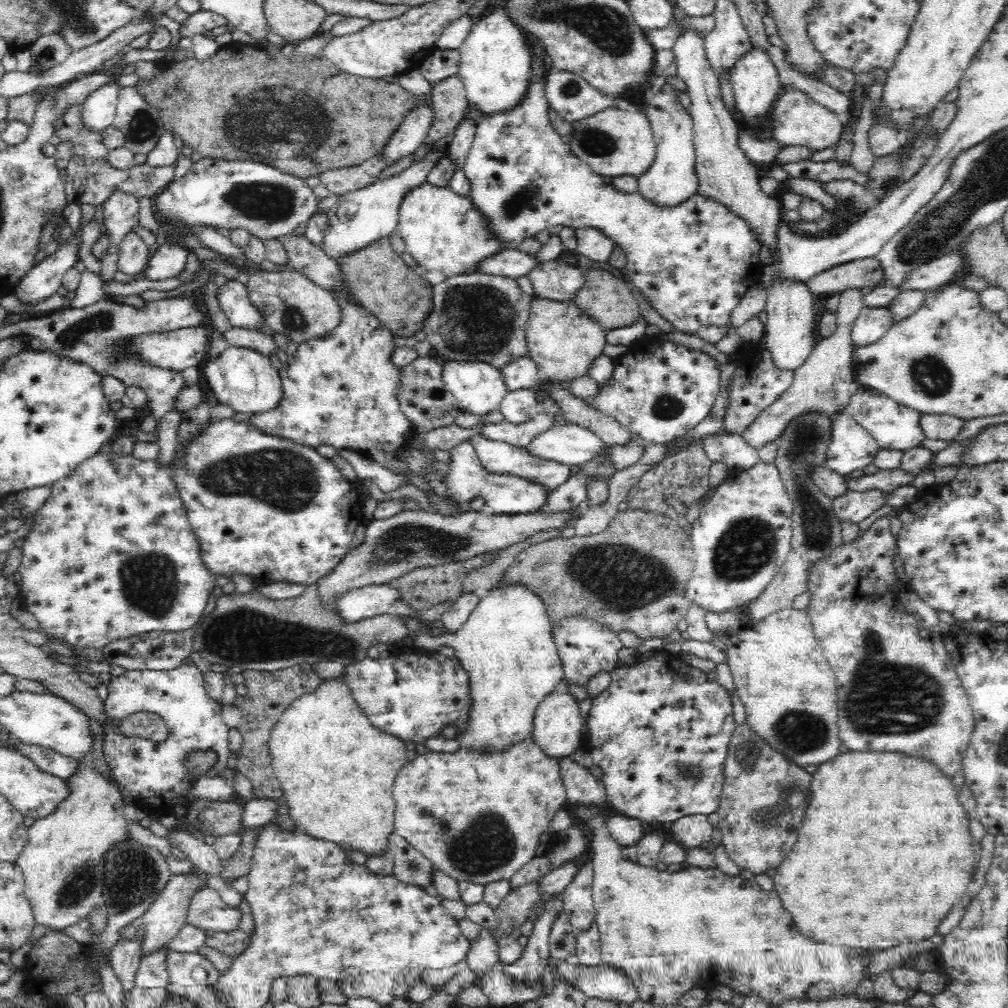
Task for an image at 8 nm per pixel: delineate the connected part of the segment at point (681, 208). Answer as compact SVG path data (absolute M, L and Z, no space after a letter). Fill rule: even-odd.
M539 40L532 41L532 44L534 46L530 48L530 84L528 84L528 92L520 98L520 102L514 108L504 110L504 112L484 115L480 119L480 122L476 125L472 146L468 154L466 154L466 160L464 160L462 168L465 176L468 177L468 181L470 181L470 194L468 194L468 197L470 197L470 201L472 201L472 205L476 207L476 210L480 211L482 216L484 216L484 223L486 223L488 231L494 235L494 239L500 240L502 248L517 249L524 240L536 238L535 236L538 232L548 230L553 226L565 226L575 229L582 227L597 228L624 250L627 260L624 268L627 268L628 281L631 283L631 286L638 288L646 296L647 302L657 310L664 320L670 322L674 330L694 335L702 326L730 325L732 309L736 308L736 305L742 300L742 297L752 285L760 283L763 268L765 267L765 264L760 262L760 257L758 256L762 244L758 240L757 234L743 218L736 216L736 213L732 212L727 207L727 204L720 204L713 198L696 193L690 196L688 200L682 202L682 204L671 207L656 207L650 201L646 201L638 191L620 192L613 184L605 182L602 176L593 173L586 162L576 158L576 155L571 153L567 139L560 136L550 122L549 108L545 97L546 63L544 62L544 57L547 54L547 50L545 50L545 46Z

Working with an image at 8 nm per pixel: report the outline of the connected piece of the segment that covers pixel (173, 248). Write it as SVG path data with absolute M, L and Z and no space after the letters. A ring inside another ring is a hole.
M166 242L157 248L155 255L150 258L145 278L150 280L166 280L178 276L178 272L186 264L187 248Z

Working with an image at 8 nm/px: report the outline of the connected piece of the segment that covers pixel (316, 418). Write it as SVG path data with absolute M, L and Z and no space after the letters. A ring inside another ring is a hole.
M335 299L342 311L340 324L330 336L298 345L288 366L279 371L283 391L279 404L254 415L249 422L268 435L314 449L330 445L358 451L402 477L402 486L412 484L406 474L411 470L401 453L417 435L395 398L401 370L393 366L390 358L394 334L354 301Z

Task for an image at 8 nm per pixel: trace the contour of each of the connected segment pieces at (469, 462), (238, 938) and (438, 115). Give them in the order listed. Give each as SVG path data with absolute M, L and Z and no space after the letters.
M468 441L461 442L448 452L447 491L458 502L470 502L476 498L482 498L488 511L498 515L520 515L536 513L547 500L549 492L544 487L540 487L540 484L518 476L494 474L486 470Z
M242 912L241 917L242 926L238 929L228 932L204 931L206 933L205 945L236 958L246 948L250 932L252 932L252 916L250 916L250 912Z
M457 74L432 83L428 96L432 107L432 124L425 141L415 150L416 161L432 151L426 149L426 144L432 140L437 142L438 149L445 150L457 124L464 118L464 112L468 112L465 88Z

